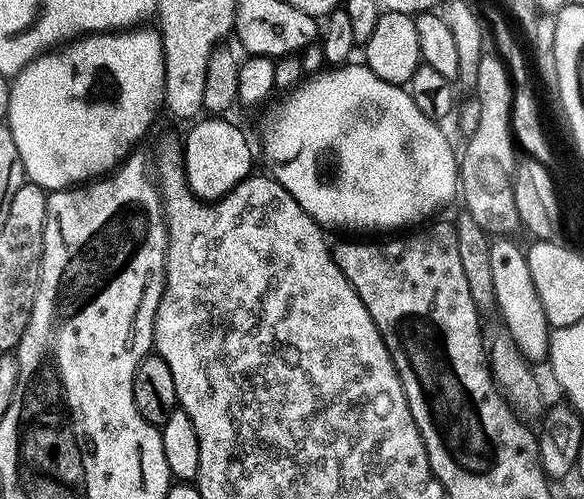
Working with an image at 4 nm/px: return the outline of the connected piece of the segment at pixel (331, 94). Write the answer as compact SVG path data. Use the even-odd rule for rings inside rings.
M348 62L341 67L326 67L324 70L302 79L296 87L290 88L282 95L277 104L273 116L265 116L261 120L261 144L265 147L265 164L268 175L272 176L284 186L303 206L303 210L312 220L329 228L401 228L404 224L417 224L420 220L428 221L433 211L440 204L448 202L452 196L456 197L459 192L459 160L453 156L453 148L449 145L447 137L441 133L442 125L438 121L427 118L419 106L409 97L408 91L400 84L383 82L364 63Z

